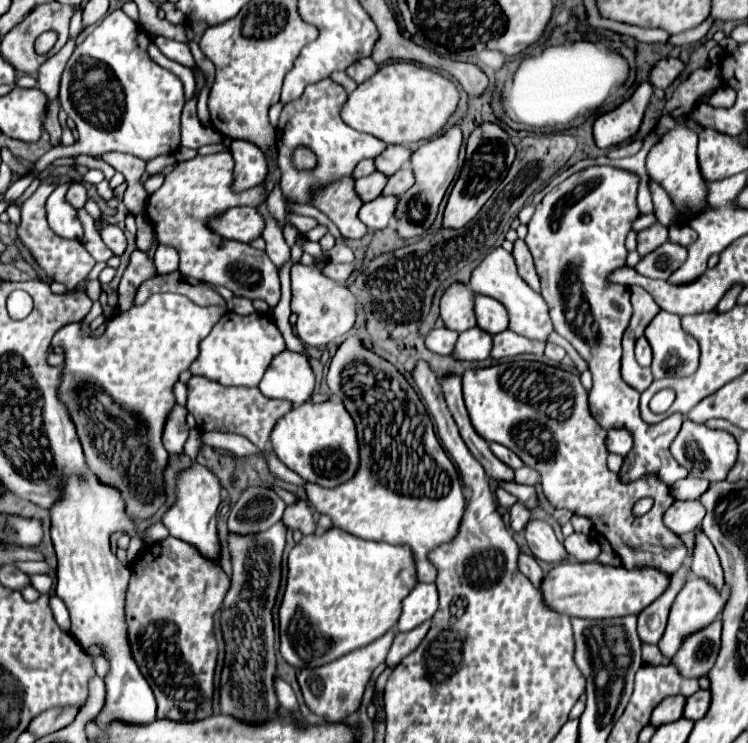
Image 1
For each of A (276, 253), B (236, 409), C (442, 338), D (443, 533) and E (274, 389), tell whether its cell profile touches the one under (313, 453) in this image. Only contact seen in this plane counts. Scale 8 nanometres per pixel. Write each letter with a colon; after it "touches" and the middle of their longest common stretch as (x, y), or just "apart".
A: apart
B: touches (276, 422)
C: apart
D: touches (358, 448)
E: touches (301, 404)

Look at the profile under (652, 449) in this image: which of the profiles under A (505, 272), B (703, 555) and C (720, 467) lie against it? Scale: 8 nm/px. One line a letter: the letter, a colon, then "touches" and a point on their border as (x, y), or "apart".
A: touches (548, 310)
B: apart
C: touches (670, 450)

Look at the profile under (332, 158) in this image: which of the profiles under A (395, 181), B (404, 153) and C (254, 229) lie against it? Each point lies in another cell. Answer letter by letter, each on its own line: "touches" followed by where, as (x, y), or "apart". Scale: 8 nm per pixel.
A: apart
B: touches (382, 152)
C: apart

